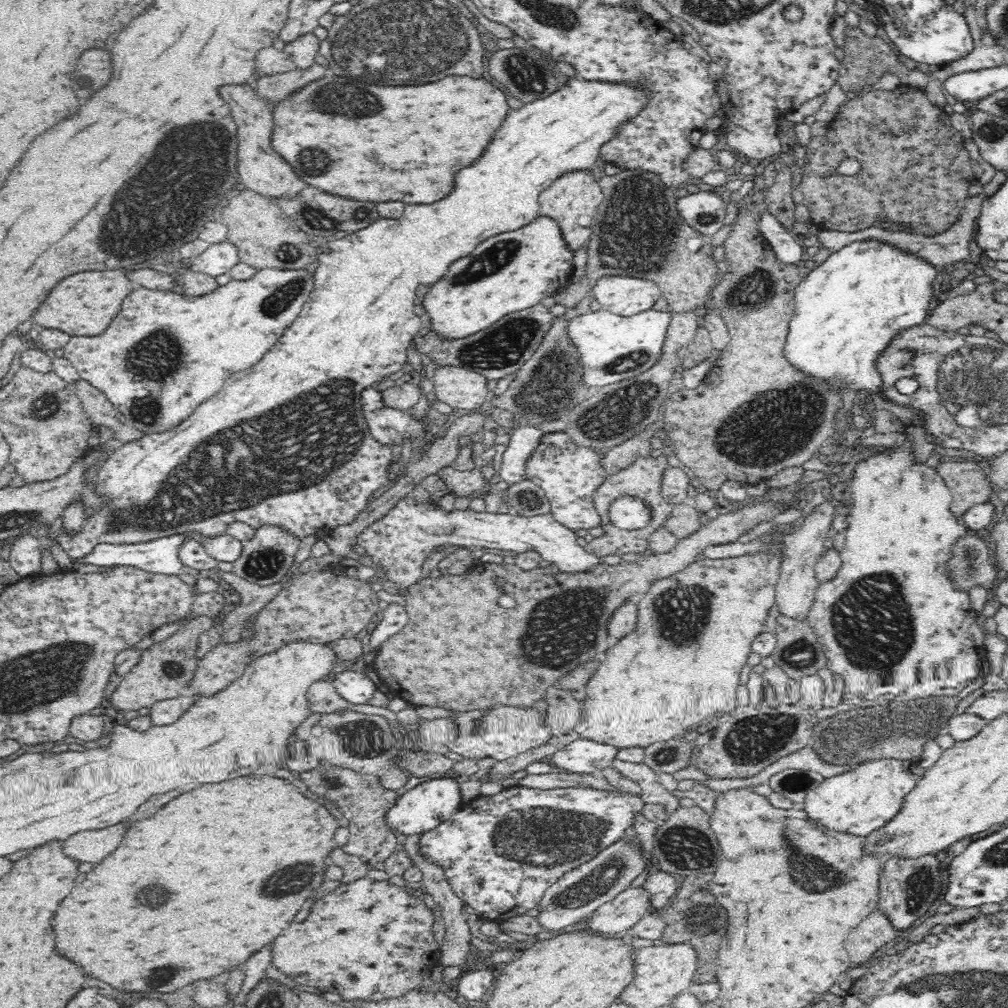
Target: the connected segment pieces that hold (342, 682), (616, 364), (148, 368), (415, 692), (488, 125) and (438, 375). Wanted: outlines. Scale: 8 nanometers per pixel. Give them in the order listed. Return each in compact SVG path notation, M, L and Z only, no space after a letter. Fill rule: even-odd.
M352 670L333 674L330 677L336 692L353 704L364 704L372 698L377 685L366 675Z
M600 309L569 320L570 337L578 346L584 365L584 382L593 391L646 372L662 358L666 343L670 311L640 311L632 316L620 316Z
M264 268L258 270L250 280L240 282L239 280L232 280L225 285L220 285L220 288L210 294L204 296L192 296L188 294L176 294L173 291L150 290L149 288L136 288L128 300L123 302L122 312L112 320L112 326L108 330L104 330L102 334L96 336L80 335L70 337L68 344L62 348L64 351L63 356L70 359L72 364L76 367L80 378L90 381L98 390L102 391L110 405L121 412L125 416L125 421L132 427L137 428L143 433L150 434L152 431L159 431L160 429L167 429L172 425L177 425L176 422L188 418L198 404L202 404L204 400L208 400L210 396L214 396L216 392L220 392L220 386L224 386L226 378L242 368L252 366L254 362L258 362L261 356L276 342L279 334L287 327L293 318L296 318L300 312L301 306L308 298L308 293L313 287L312 268L304 268L300 270L278 270L272 268Z
M764 502L763 504L756 504L750 507L744 507L732 513L713 513L707 517L702 526L696 531L678 540L677 545L667 553L652 554L649 556L637 558L634 562L625 562L621 560L616 565L610 565L605 562L600 562L594 568L586 569L580 572L564 572L560 571L558 574L552 570L545 568L523 569L514 564L495 564L495 563L480 563L472 572L464 575L443 575L440 578L421 578L412 586L407 587L404 602L406 602L405 610L408 613L408 624L405 628L388 638L386 642L379 646L379 650L372 663L374 671L380 677L380 681L388 685L390 690L396 695L402 697L408 703L418 706L438 706L438 708L446 708L446 710L454 710L457 713L468 710L482 710L489 709L492 705L506 703L512 704L516 707L532 707L532 705L540 699L544 699L545 692L549 686L556 684L558 680L564 677L568 672L572 672L580 664L592 661L594 656L602 654L604 650L610 648L608 644L609 623L613 615L628 601L633 598L639 598L647 594L650 586L654 582L662 578L668 578L674 573L679 573L688 565L696 562L698 556L703 554L706 546L718 546L718 544L728 544L736 541L741 535L748 533L751 529L757 526L760 522L770 522L772 518L778 514L778 506L773 502ZM502 596L512 596L514 606L502 606L498 604L498 600Z
M329 73L292 94L292 98L276 104L272 143L288 163L300 170L304 182L326 192L372 202L402 200L408 204L432 204L446 198L454 190L456 174L472 166L486 152L486 146L510 112L508 99L488 80L472 76L448 76L426 86L360 86L352 80L342 82L338 75Z
M436 366L431 382L437 399L453 410L477 412L489 391L481 374L457 366Z

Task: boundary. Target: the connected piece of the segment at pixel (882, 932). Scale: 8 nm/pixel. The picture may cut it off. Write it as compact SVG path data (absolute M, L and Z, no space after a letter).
M883 912L872 914L848 936L848 954L854 965L862 965L875 954L882 952L883 946L900 934L885 917Z

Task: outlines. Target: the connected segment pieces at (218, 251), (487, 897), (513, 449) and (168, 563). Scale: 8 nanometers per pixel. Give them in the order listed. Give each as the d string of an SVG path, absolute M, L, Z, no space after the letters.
M226 240L216 244L211 244L207 250L189 260L188 264L192 271L200 271L210 276L216 277L220 274L230 272L231 268L241 262L241 253L238 247Z
M515 786L493 796L480 796L467 802L444 822L421 834L419 847L430 861L442 865L448 883L461 900L480 912L483 920L499 923L537 908L544 892L566 872L590 862L599 852L616 844L644 810L642 794L617 790L598 790L574 786L542 790Z
M524 425L516 428L509 435L507 448L502 456L502 464L500 464L500 472L498 476L511 485L527 478L525 464L532 451L538 446L540 437L544 433L541 429Z
M161 536L138 544L98 544L90 554L77 559L72 558L72 561L82 566L129 566L152 574L180 576L183 571L180 569L182 564L179 562L177 552L182 541L181 536Z

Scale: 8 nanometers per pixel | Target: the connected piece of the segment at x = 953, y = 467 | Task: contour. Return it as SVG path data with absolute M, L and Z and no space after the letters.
M976 459L943 461L935 471L949 488L953 496L949 509L958 517L978 502L989 502L994 486Z

